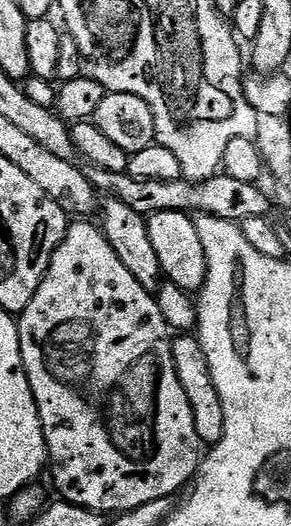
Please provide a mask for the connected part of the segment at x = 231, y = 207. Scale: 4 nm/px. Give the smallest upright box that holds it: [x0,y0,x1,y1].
[84,163,274,221]

